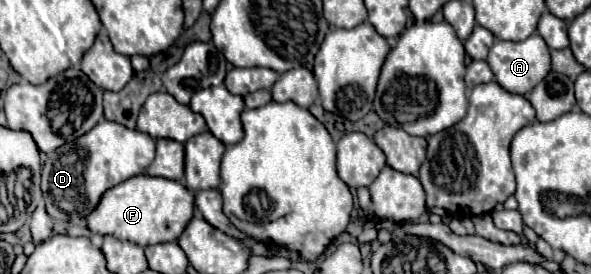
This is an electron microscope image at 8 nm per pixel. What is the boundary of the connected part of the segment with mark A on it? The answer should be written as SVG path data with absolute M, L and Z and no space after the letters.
M532 33L528 39L524 41L496 41L494 47L488 53L488 65L496 75L496 81L510 93L518 93L518 95L526 95L530 93L548 73L550 73L550 49L544 43L544 39L540 39L538 33Z

